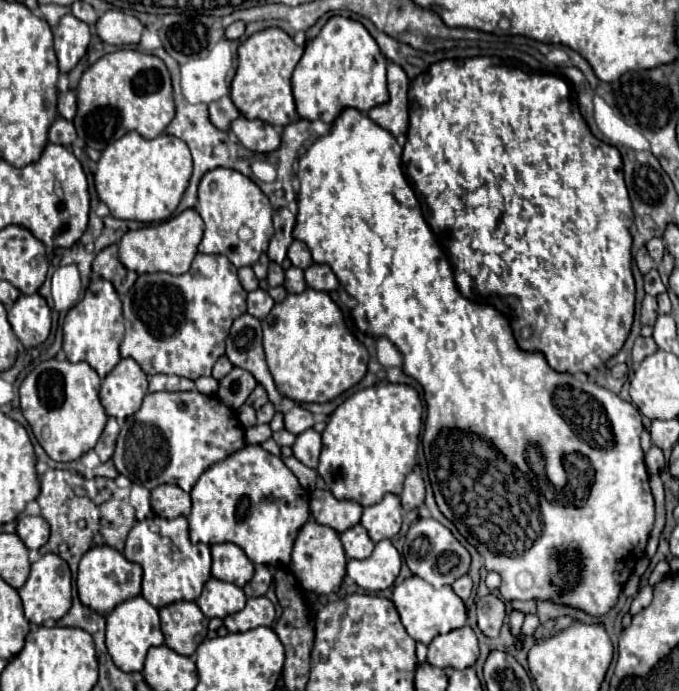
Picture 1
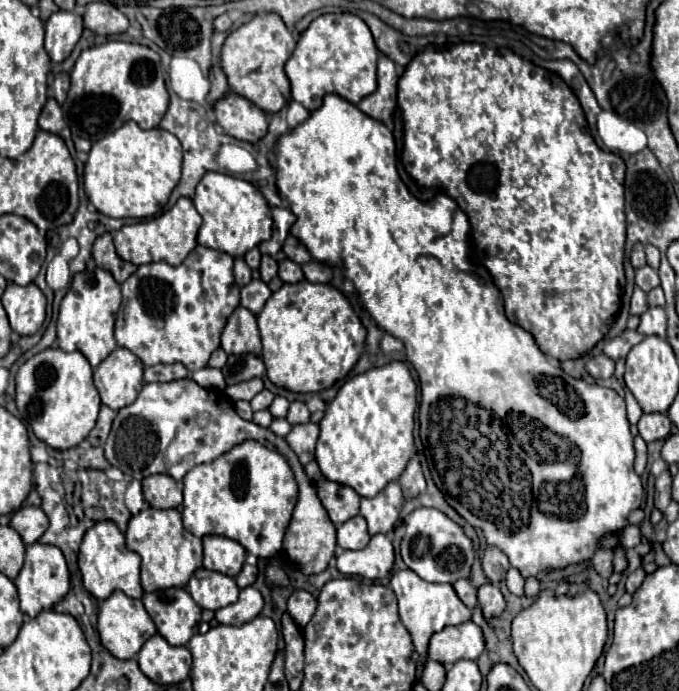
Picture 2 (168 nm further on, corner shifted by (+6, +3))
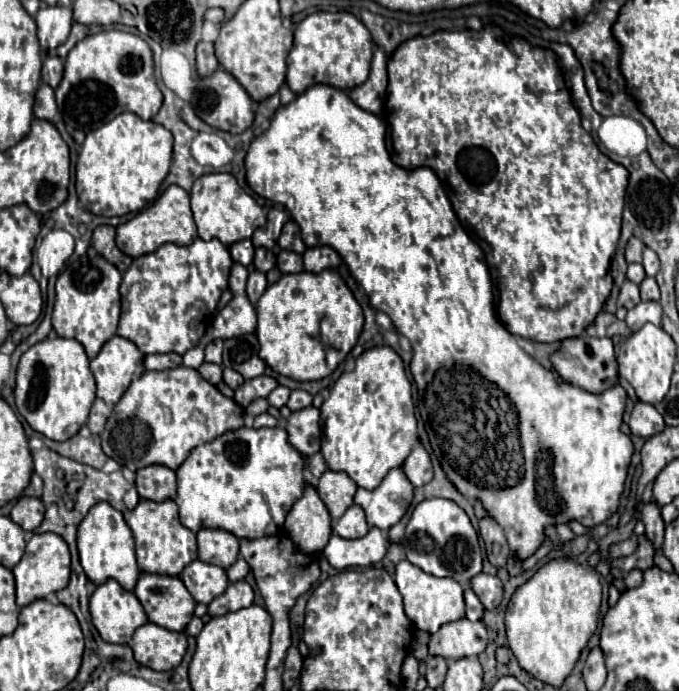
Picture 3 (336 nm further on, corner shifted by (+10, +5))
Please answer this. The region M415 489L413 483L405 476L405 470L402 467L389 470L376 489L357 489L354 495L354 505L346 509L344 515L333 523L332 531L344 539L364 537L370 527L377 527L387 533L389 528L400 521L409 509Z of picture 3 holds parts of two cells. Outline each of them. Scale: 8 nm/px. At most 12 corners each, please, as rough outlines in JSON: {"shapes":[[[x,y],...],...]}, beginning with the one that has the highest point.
{"shapes":[[[396,467],[354,504],[387,533],[409,509],[415,489]],[[357,504],[332,526],[344,539],[364,537],[370,525]]]}

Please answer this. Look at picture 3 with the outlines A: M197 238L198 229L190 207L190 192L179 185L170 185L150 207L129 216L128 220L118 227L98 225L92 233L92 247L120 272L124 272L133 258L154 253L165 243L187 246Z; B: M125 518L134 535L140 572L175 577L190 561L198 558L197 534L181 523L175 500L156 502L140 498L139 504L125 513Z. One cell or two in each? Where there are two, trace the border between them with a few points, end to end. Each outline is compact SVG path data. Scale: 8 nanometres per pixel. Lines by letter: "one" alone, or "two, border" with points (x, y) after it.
A: two, border (116, 228), (116, 246), (132, 258)
B: one

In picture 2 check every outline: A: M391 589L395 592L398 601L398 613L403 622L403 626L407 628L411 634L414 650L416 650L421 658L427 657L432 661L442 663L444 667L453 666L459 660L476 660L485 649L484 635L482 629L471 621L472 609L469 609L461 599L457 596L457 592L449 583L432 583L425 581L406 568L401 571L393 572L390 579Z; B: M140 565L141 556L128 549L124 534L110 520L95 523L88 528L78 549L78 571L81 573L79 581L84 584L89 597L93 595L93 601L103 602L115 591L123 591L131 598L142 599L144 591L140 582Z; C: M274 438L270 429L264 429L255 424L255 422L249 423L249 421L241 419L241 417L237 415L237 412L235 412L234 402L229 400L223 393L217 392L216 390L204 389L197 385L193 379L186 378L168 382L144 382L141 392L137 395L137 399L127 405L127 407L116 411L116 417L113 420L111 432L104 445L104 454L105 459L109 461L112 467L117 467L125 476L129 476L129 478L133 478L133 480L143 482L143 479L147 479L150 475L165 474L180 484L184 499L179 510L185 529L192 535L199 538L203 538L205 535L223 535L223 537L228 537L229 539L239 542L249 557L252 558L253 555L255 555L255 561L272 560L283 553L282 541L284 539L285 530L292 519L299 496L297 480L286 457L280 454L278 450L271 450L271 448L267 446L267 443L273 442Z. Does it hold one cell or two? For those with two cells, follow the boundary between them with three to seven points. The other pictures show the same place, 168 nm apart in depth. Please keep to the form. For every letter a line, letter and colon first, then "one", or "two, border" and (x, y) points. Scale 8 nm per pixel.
A: two, border (470, 620), (444, 626), (436, 632), (428, 641), (427, 656)
B: one
C: two, border (266, 444), (259, 440), (244, 440), (209, 462), (193, 466), (184, 475), (181, 484)

